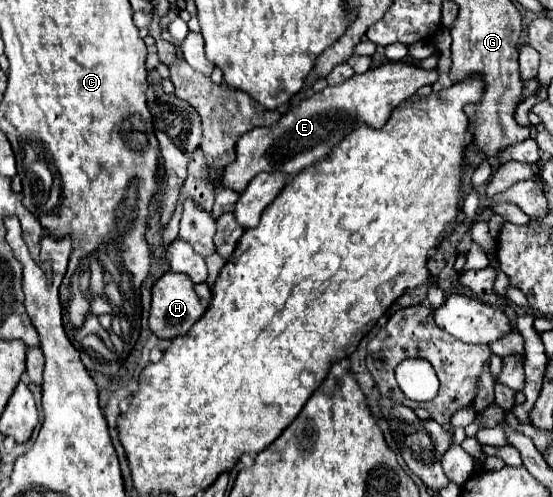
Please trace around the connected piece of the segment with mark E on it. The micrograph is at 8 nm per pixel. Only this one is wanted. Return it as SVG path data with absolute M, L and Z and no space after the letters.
M389 61L377 69L369 69L367 73L353 75L339 85L329 85L323 91L305 97L299 105L289 107L287 113L283 113L281 119L271 127L257 127L247 131L237 141L235 161L229 163L223 171L221 187L243 193L249 181L259 173L285 173L293 177L311 163L317 163L329 155L331 147L335 147L359 123L375 129L383 127L399 103L415 95L419 87L433 85L435 81L435 69L425 71L407 61Z

